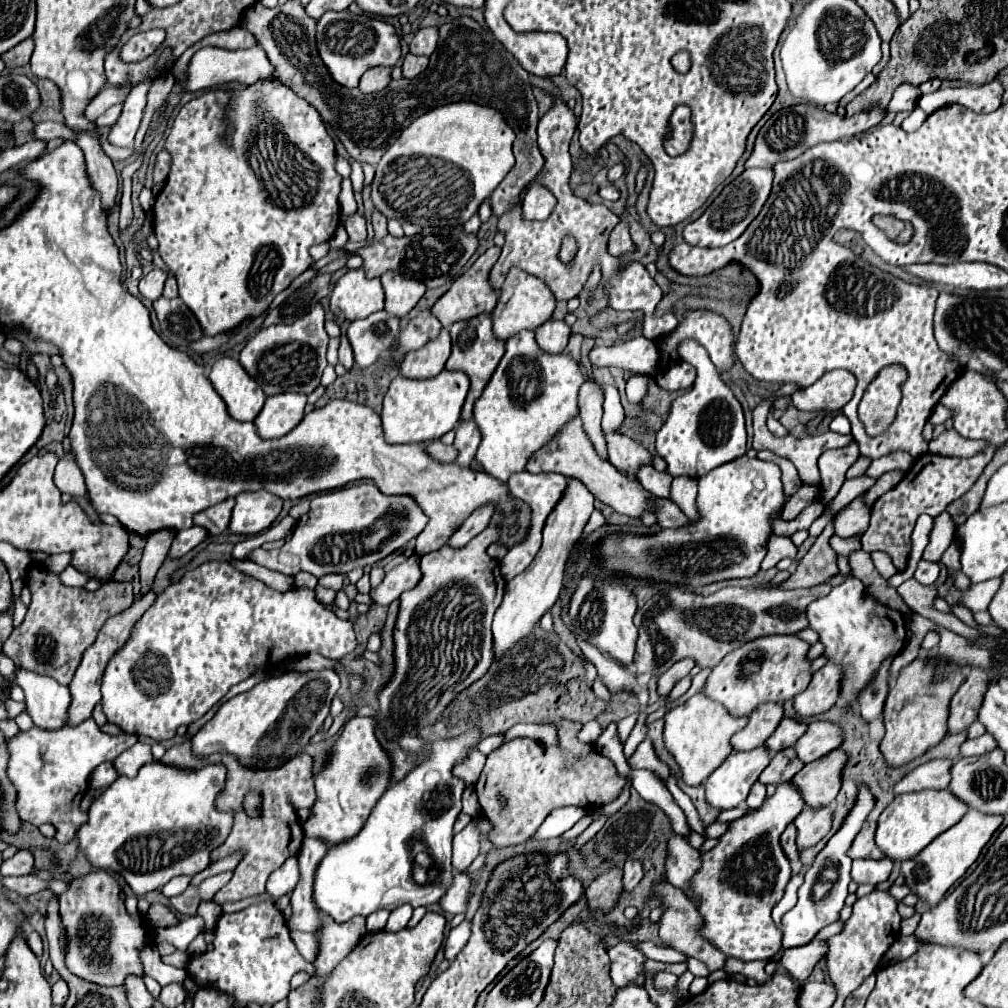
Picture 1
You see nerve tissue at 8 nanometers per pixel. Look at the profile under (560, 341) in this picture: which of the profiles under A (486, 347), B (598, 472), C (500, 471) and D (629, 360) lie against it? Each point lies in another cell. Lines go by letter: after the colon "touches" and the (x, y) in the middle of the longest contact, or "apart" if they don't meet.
A: apart
B: apart
C: touches (541, 348)
D: apart

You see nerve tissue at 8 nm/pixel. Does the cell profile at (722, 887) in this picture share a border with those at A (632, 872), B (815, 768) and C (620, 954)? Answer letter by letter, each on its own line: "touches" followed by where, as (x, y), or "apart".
A: apart
B: touches (798, 792)
C: apart

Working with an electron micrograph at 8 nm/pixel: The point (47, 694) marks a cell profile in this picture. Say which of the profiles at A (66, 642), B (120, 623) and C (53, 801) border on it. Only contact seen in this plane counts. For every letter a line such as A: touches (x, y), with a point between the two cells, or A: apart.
A: touches (42, 674)
B: touches (68, 705)
C: touches (48, 728)

